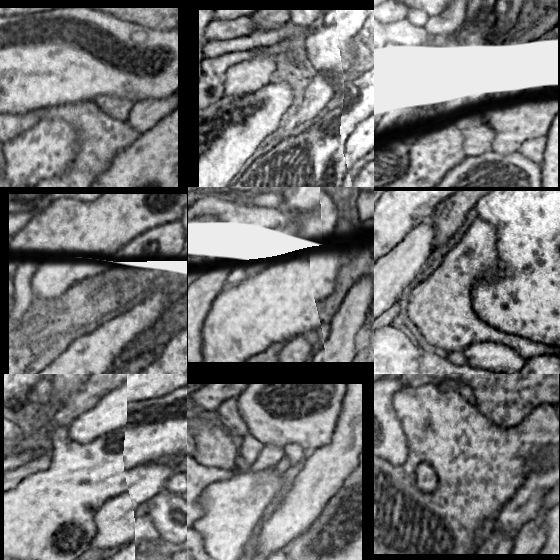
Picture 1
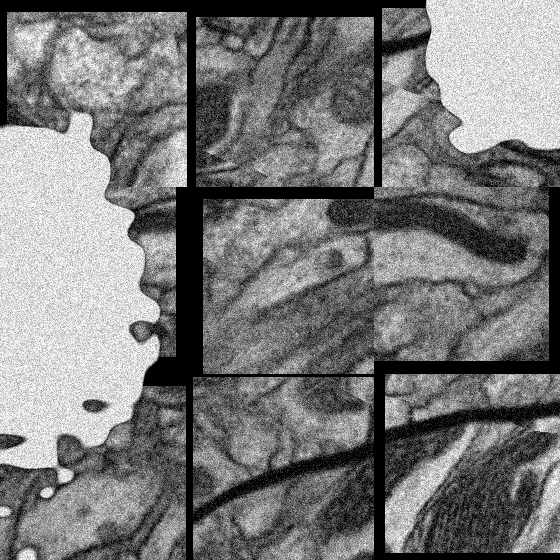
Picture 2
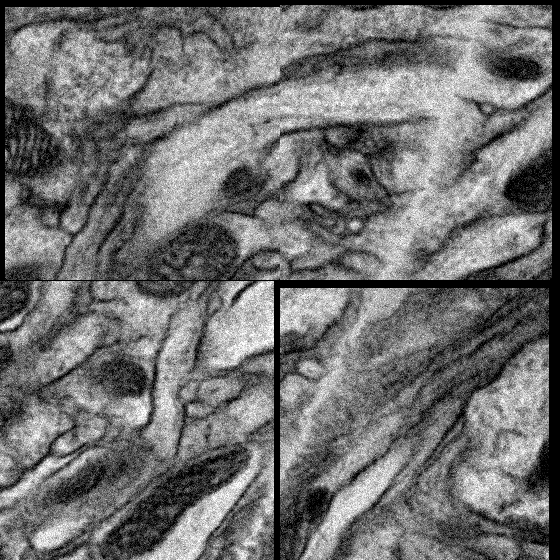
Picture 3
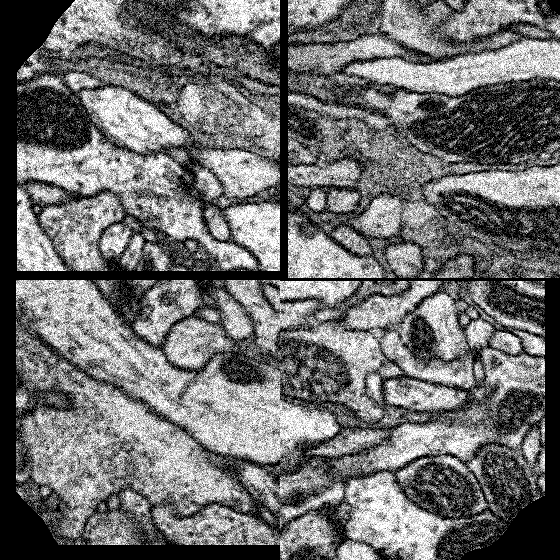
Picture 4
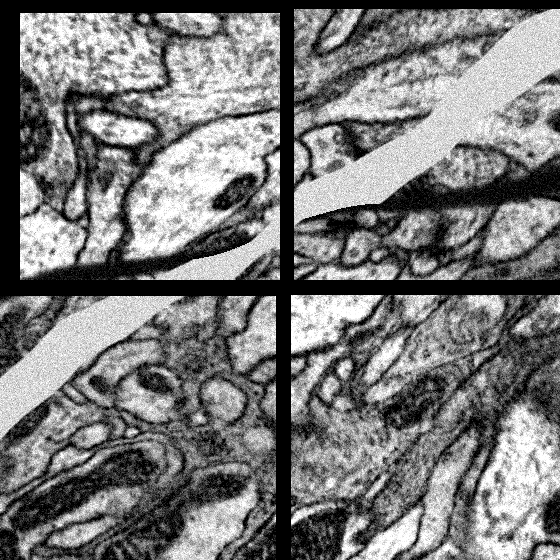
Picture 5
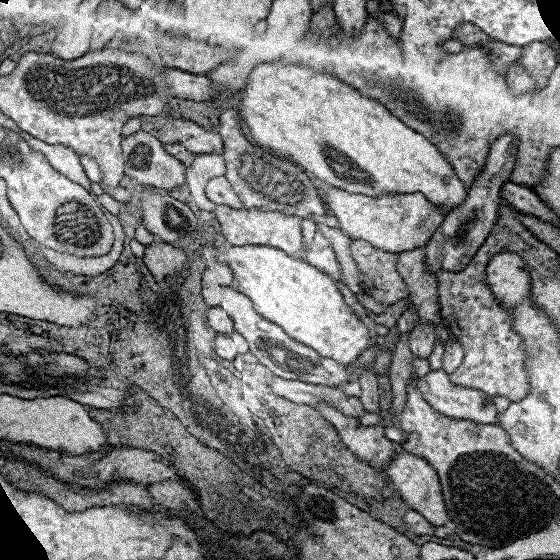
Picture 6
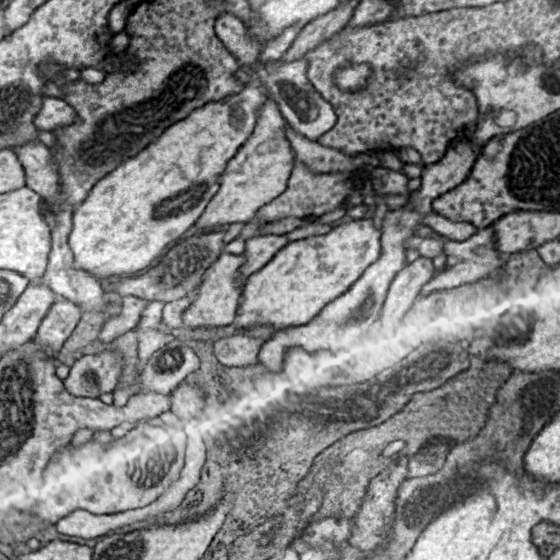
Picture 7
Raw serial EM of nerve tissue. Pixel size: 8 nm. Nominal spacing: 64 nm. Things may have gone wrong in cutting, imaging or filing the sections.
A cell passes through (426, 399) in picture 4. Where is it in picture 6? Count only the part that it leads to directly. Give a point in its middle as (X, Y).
(190, 136)

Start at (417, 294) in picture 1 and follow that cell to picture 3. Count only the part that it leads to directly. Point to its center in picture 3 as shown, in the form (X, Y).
(434, 493)

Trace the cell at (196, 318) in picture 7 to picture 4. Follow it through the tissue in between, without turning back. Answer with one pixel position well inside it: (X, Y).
(284, 315)

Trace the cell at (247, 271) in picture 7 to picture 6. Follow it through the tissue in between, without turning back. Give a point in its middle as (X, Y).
(322, 256)

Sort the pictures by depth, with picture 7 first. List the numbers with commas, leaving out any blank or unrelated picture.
7, 6, 5, 4, 3, 2, 1

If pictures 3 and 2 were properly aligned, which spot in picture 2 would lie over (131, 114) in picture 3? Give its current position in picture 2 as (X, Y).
(126, 113)

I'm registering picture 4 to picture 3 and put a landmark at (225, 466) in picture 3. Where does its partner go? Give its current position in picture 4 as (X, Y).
(454, 203)

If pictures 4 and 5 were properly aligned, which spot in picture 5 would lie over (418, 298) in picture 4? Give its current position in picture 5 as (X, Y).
(175, 402)

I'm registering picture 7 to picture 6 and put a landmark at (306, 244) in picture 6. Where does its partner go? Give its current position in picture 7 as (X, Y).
(253, 254)

